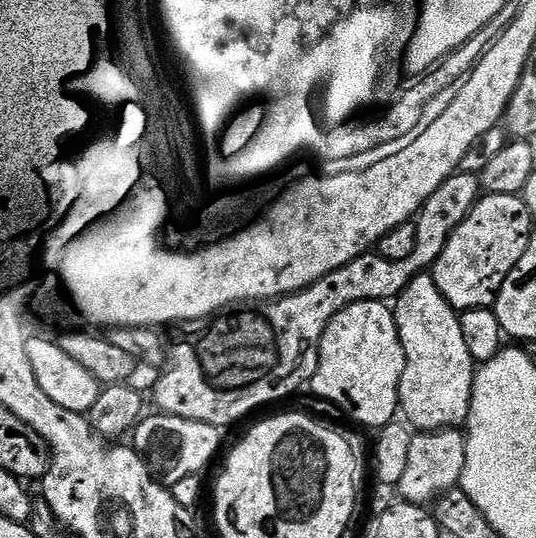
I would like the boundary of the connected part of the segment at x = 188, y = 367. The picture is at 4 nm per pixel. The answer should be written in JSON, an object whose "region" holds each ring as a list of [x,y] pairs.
{"region":[[[458,170],[457,174],[447,177],[447,181],[439,185],[437,194],[432,195],[422,205],[416,220],[417,244],[411,252],[411,257],[403,257],[403,261],[387,261],[382,255],[366,253],[355,257],[355,261],[327,273],[327,277],[315,281],[295,295],[282,295],[279,299],[264,301],[246,301],[212,316],[194,339],[179,344],[174,351],[172,348],[171,362],[162,370],[161,379],[151,392],[152,398],[157,398],[157,403],[161,406],[158,408],[167,415],[225,429],[228,428],[228,423],[237,423],[244,415],[249,415],[268,403],[295,394],[304,383],[306,386],[317,372],[317,362],[321,356],[318,344],[329,322],[344,307],[353,303],[396,300],[413,278],[426,274],[432,268],[443,253],[451,233],[455,233],[459,225],[463,225],[463,221],[482,194],[480,178],[476,174]]]}

